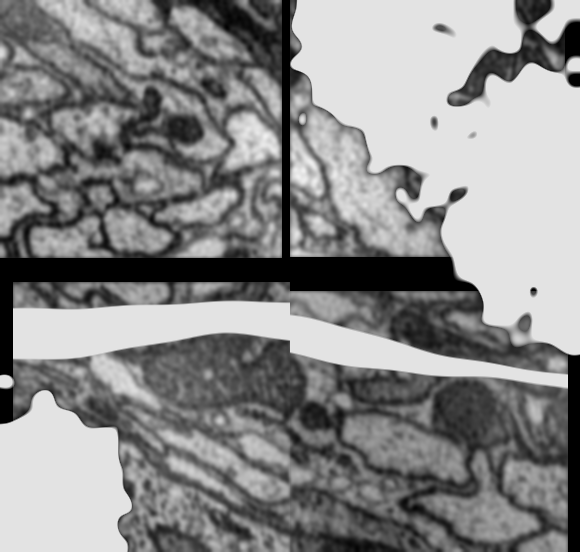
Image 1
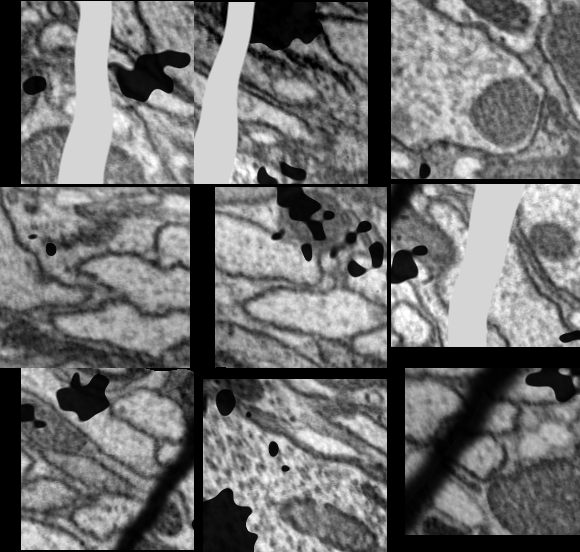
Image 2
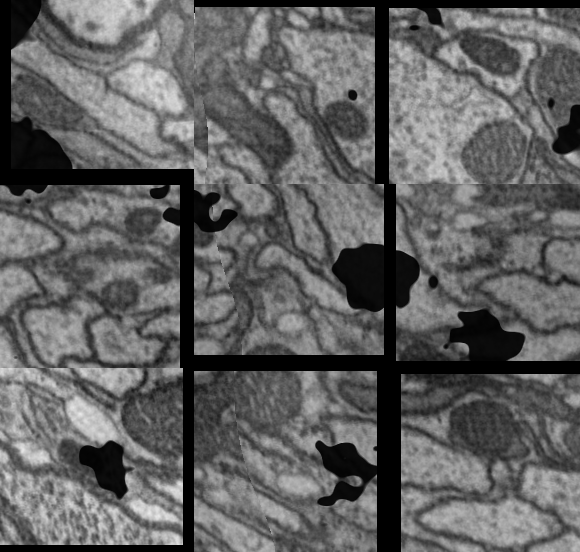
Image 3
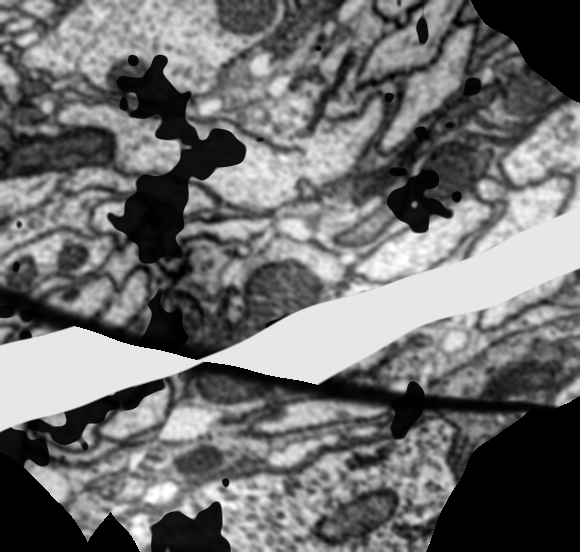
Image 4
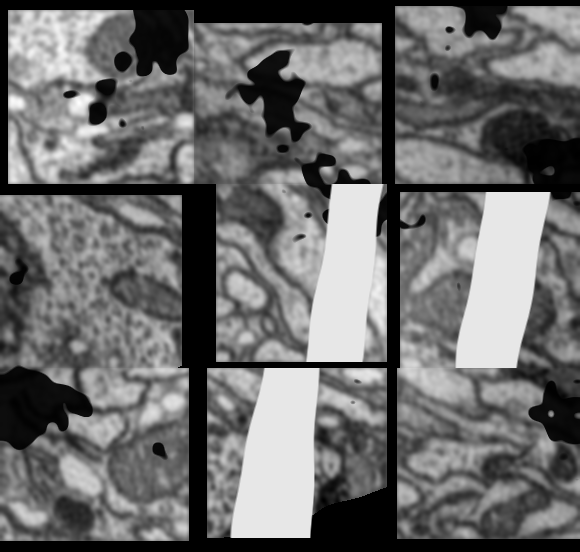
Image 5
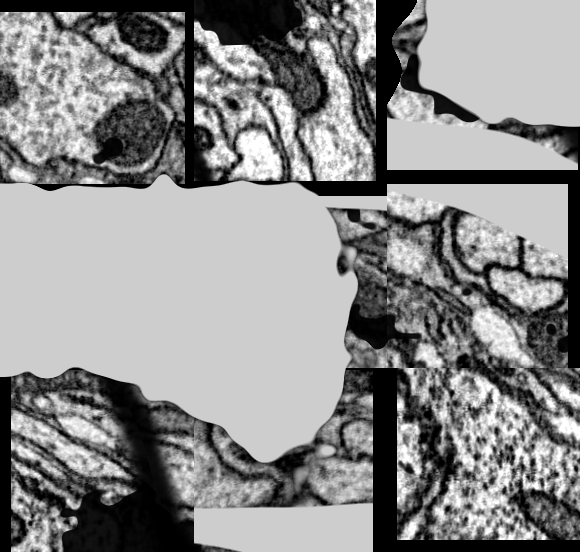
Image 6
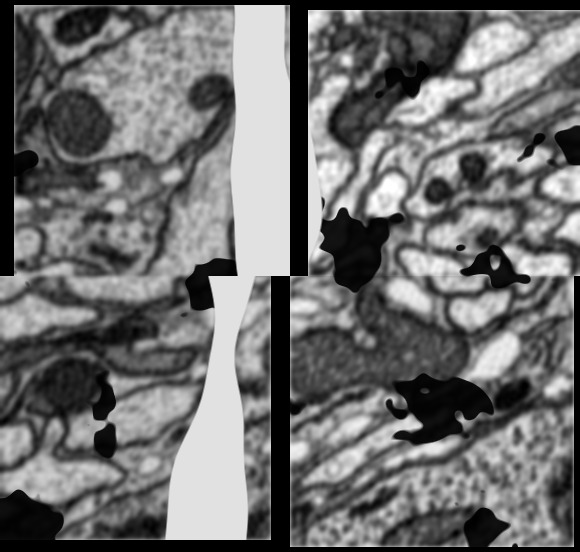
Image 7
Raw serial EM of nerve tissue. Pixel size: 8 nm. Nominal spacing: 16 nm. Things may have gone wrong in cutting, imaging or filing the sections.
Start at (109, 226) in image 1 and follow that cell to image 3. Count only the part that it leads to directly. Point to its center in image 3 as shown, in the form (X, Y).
(115, 346)

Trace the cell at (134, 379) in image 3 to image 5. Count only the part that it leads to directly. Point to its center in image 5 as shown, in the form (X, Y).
(104, 430)

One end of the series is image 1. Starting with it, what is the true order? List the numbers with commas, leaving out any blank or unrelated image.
1, 6, 7, 4, 3, 2, 5

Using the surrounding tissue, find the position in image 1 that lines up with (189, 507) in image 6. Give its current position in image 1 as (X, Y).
(417, 476)

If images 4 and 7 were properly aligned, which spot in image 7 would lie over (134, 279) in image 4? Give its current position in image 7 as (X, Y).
(410, 253)

